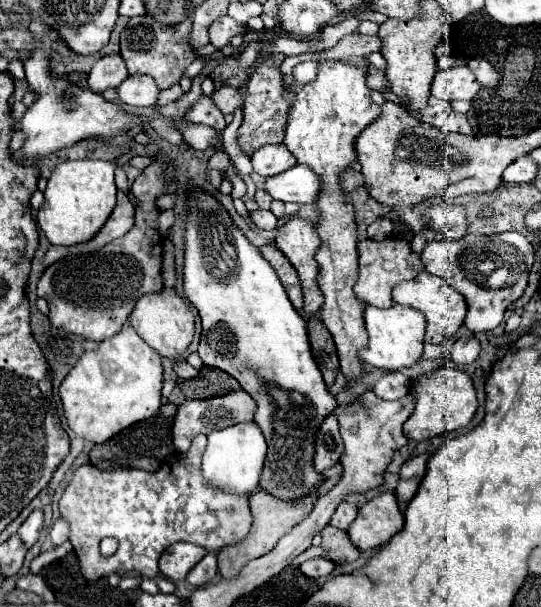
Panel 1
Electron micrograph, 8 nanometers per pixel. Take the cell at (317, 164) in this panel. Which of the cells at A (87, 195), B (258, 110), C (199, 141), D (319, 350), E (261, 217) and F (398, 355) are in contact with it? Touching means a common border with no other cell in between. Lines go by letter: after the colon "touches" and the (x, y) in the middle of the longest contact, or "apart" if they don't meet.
A: apart
B: touches (286, 121)
C: apart
D: touches (333, 341)
E: apart
F: touches (367, 335)

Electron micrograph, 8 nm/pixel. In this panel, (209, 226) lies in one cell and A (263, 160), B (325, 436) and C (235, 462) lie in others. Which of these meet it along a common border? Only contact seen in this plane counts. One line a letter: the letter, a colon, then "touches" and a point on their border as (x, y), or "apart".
A: apart
B: touches (315, 446)
C: touches (266, 451)

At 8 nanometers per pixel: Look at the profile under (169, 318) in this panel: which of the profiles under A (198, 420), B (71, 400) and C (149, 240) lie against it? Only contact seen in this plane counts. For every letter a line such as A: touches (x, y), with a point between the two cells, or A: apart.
A: apart
B: touches (143, 340)
C: touches (140, 298)

